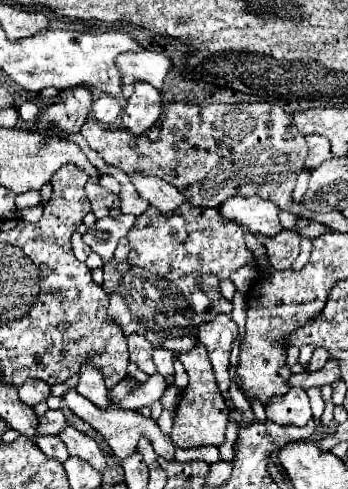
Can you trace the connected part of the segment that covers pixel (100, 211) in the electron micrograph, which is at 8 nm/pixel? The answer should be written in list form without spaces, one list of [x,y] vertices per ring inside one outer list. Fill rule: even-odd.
[[[88,180],[86,184],[86,196],[92,204],[92,212],[96,218],[106,218],[106,216],[120,216],[120,198],[118,194],[102,188],[98,182]]]

